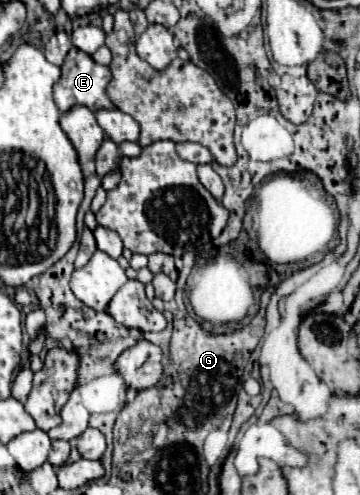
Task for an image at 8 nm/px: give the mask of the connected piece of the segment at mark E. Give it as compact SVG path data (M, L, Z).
M72 48L62 64L62 78L54 84L54 102L62 112L66 112L68 108L72 108L76 104L88 106L92 112L102 110L102 108L116 108L112 104L112 100L106 96L106 86L110 80L112 80L112 74L110 74L108 66L96 64L90 54L78 50L78 48Z

